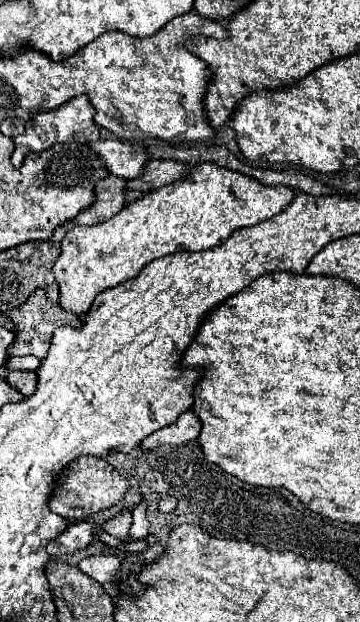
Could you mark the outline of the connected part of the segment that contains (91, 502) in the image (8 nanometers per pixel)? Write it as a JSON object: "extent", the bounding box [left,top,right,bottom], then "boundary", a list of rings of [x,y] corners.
{"extent":[50,456,130,520],"boundary":[[[84,456],[82,460],[74,462],[74,468],[64,476],[58,476],[58,488],[54,490],[50,510],[64,516],[66,520],[84,520],[96,512],[102,512],[114,504],[118,504],[130,488],[130,480],[122,476],[116,468],[112,468],[106,460]]]}

